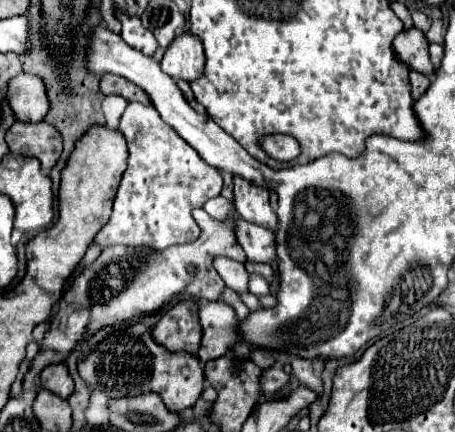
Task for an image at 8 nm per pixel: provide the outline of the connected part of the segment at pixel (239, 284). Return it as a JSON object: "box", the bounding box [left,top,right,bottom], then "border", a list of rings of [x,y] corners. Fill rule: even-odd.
{"box":[213,257,249,293],"border":[[[215,257],[213,267],[219,273],[219,277],[225,281],[225,285],[237,293],[247,291],[249,273],[245,271],[245,265],[239,261],[233,261],[229,257]]]}

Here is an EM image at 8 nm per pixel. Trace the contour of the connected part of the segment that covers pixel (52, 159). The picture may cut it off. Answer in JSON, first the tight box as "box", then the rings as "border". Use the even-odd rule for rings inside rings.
{"box":[5,121,63,169],"border":[[[45,121],[13,123],[13,127],[5,135],[5,141],[11,153],[39,159],[43,169],[51,169],[63,151],[63,139],[59,131]]]}

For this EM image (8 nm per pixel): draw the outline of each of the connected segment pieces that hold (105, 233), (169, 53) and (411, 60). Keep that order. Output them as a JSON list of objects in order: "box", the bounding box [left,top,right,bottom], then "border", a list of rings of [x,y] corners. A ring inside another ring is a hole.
[{"box":[95,103,223,249],"border":[[[129,103],[117,131],[123,133],[129,149],[129,167],[123,173],[113,213],[97,233],[95,243],[103,249],[121,243],[129,247],[165,249],[169,245],[189,243],[199,237],[199,227],[191,217],[195,207],[217,197],[223,189],[219,171],[207,165],[199,153],[169,127],[153,105]]]},{"box":[161,31,205,81],"border":[[[189,31],[173,39],[173,43],[167,47],[161,59],[163,73],[167,73],[173,79],[185,79],[185,81],[199,79],[203,75],[203,65],[205,65],[203,45]]]},{"box":[393,27,435,77],"border":[[[415,27],[407,29],[407,31],[401,31],[393,39],[393,51],[397,53],[397,59],[401,63],[405,63],[409,69],[425,73],[425,77],[431,77],[435,69],[429,61],[427,47],[429,47],[429,43],[427,43],[425,35]]]}]

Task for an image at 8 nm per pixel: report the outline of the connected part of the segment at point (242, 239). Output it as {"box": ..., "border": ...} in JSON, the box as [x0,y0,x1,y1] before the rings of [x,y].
{"box":[233,217,277,263],"border":[[[235,217],[233,231],[235,231],[239,245],[247,253],[247,261],[255,261],[255,263],[273,263],[275,261],[277,245],[275,245],[273,231],[269,231],[265,227],[257,227],[241,217]]]}

